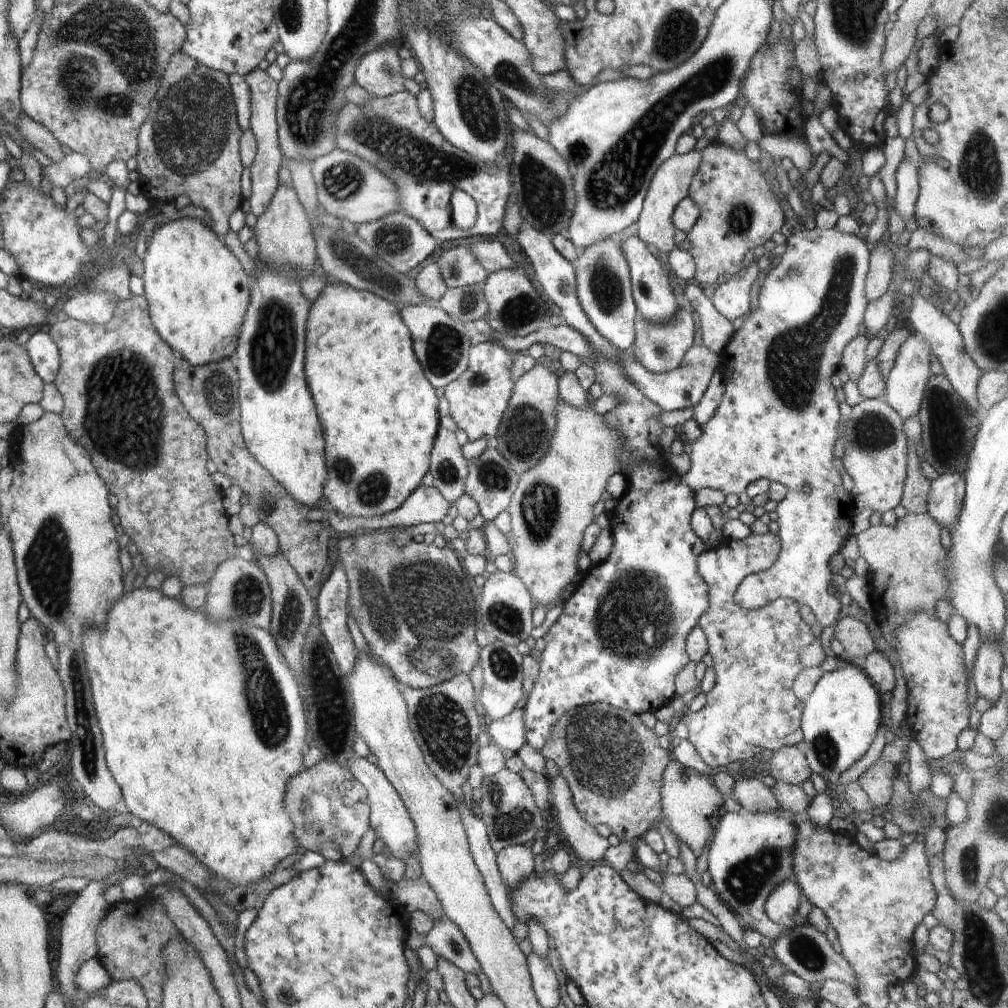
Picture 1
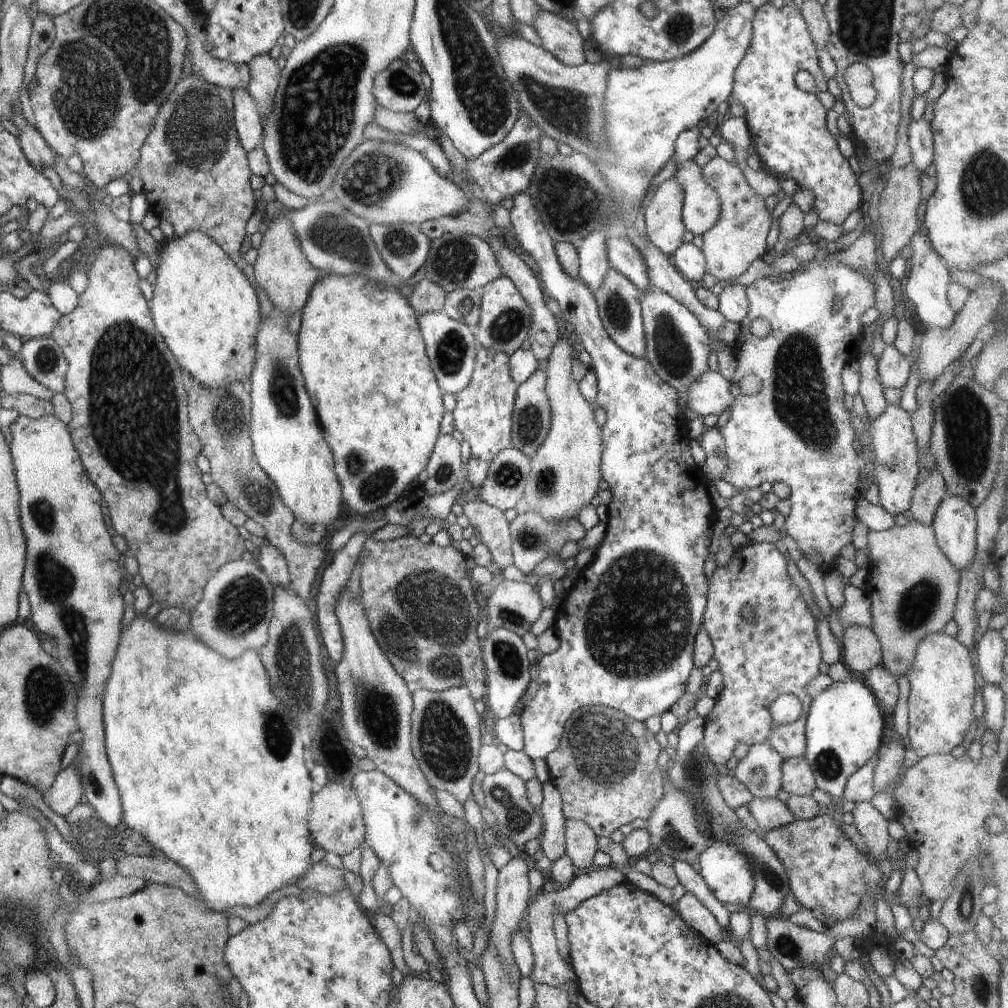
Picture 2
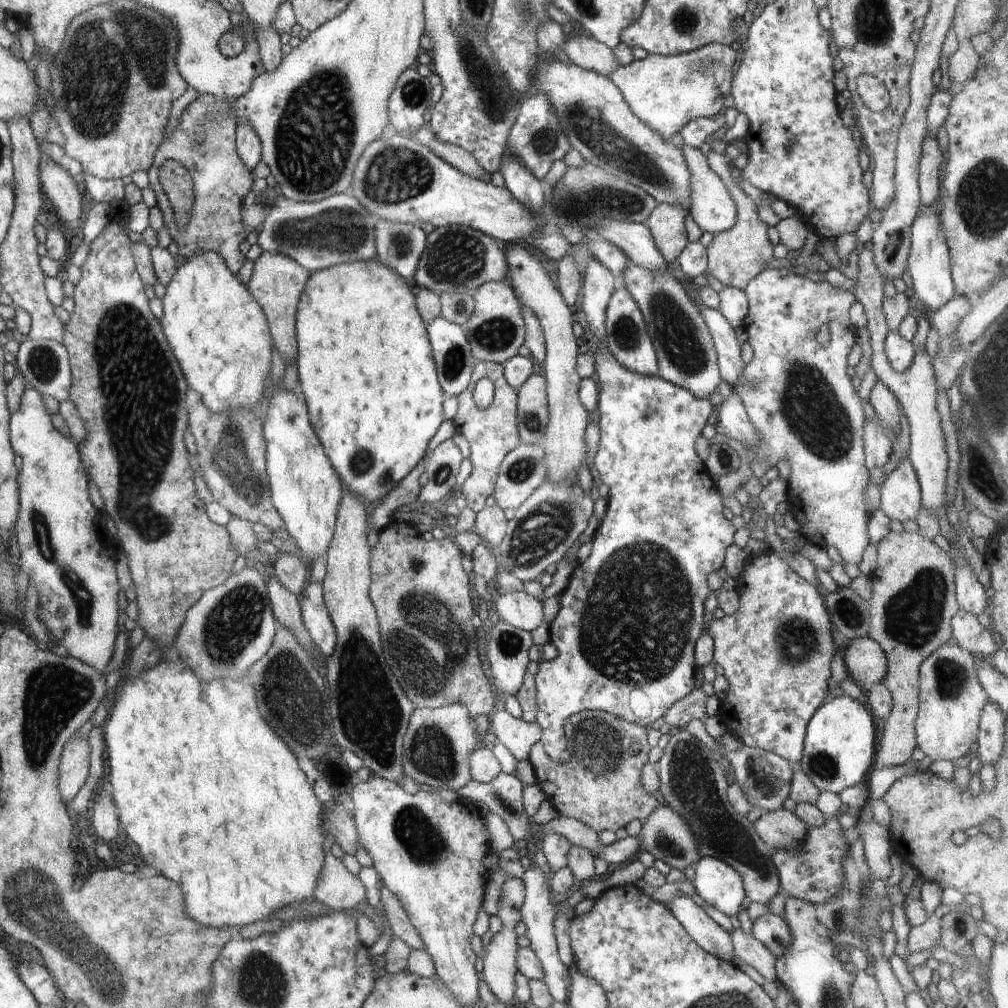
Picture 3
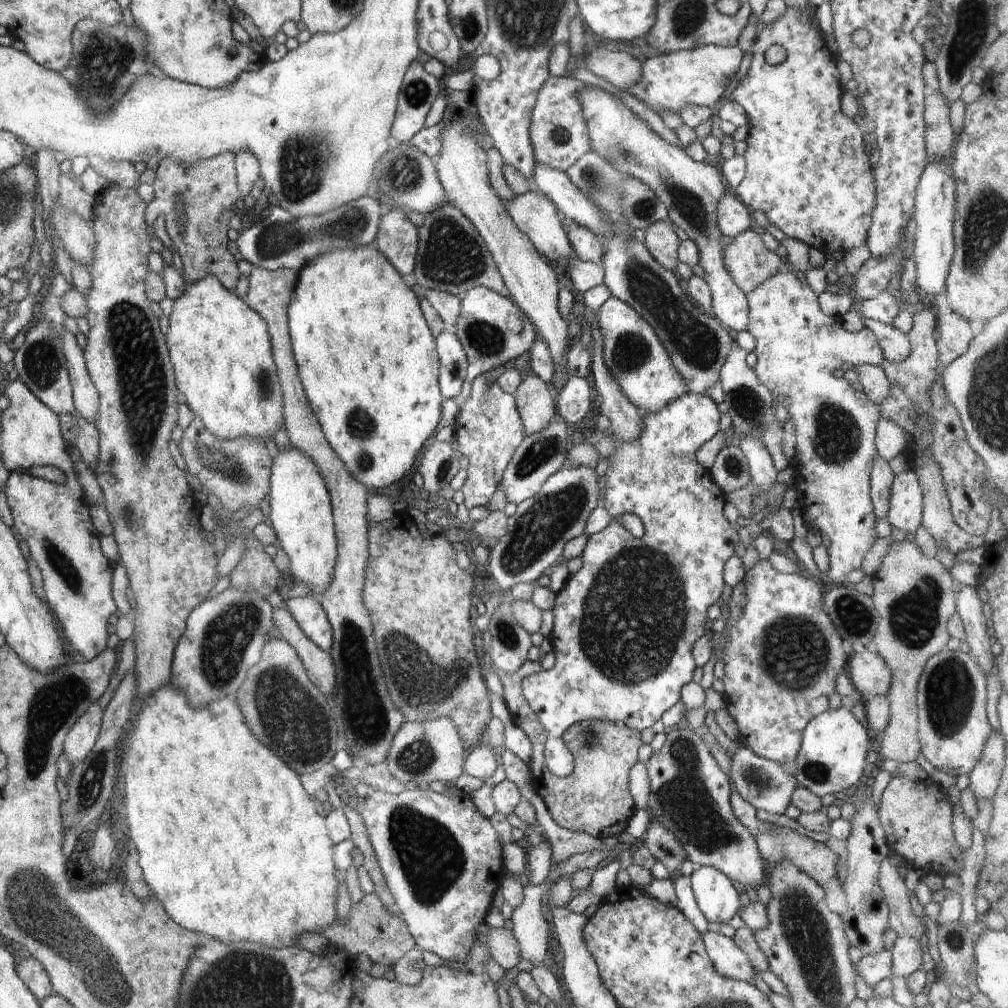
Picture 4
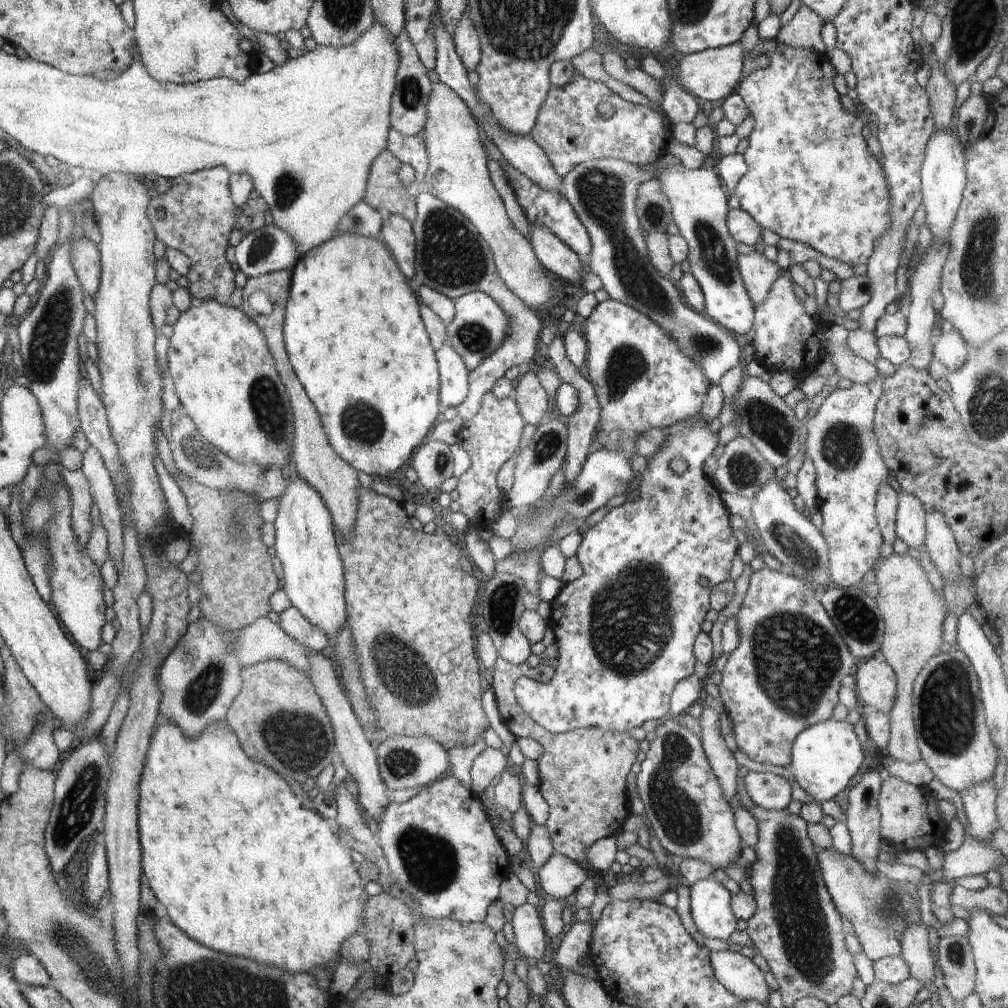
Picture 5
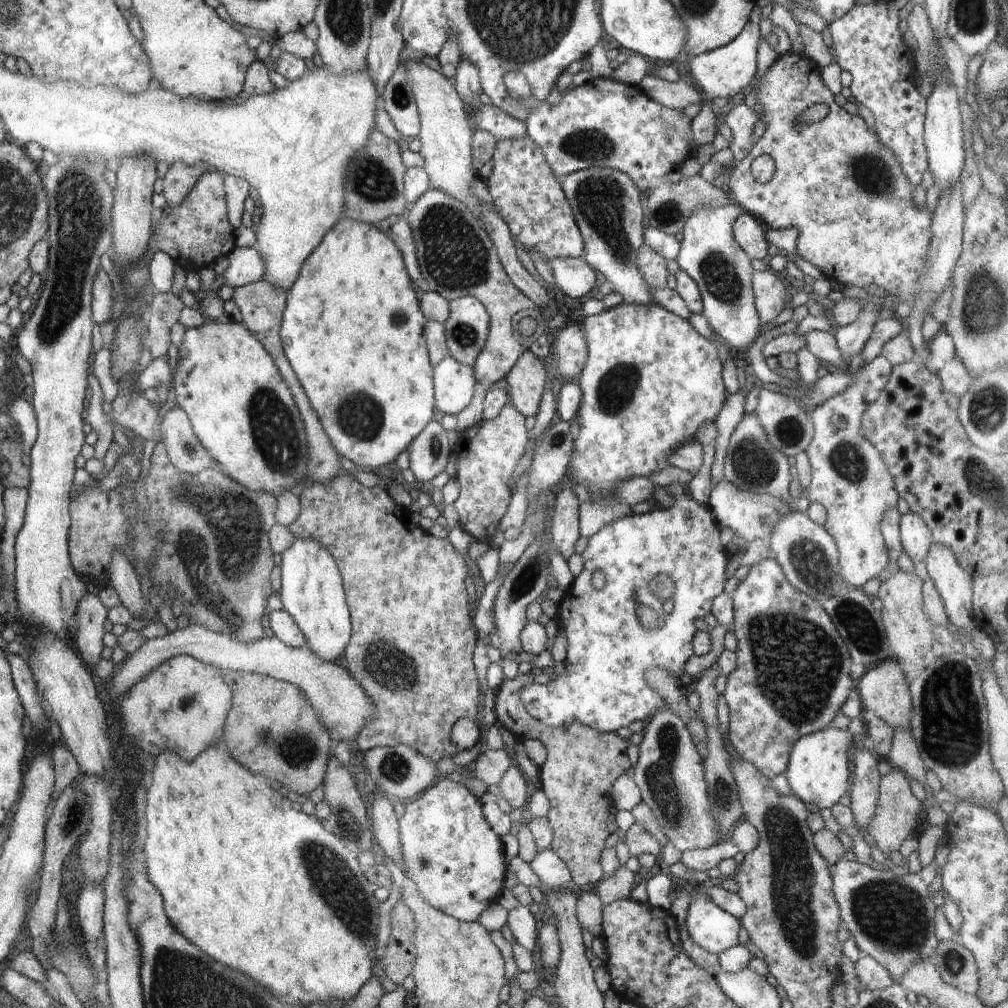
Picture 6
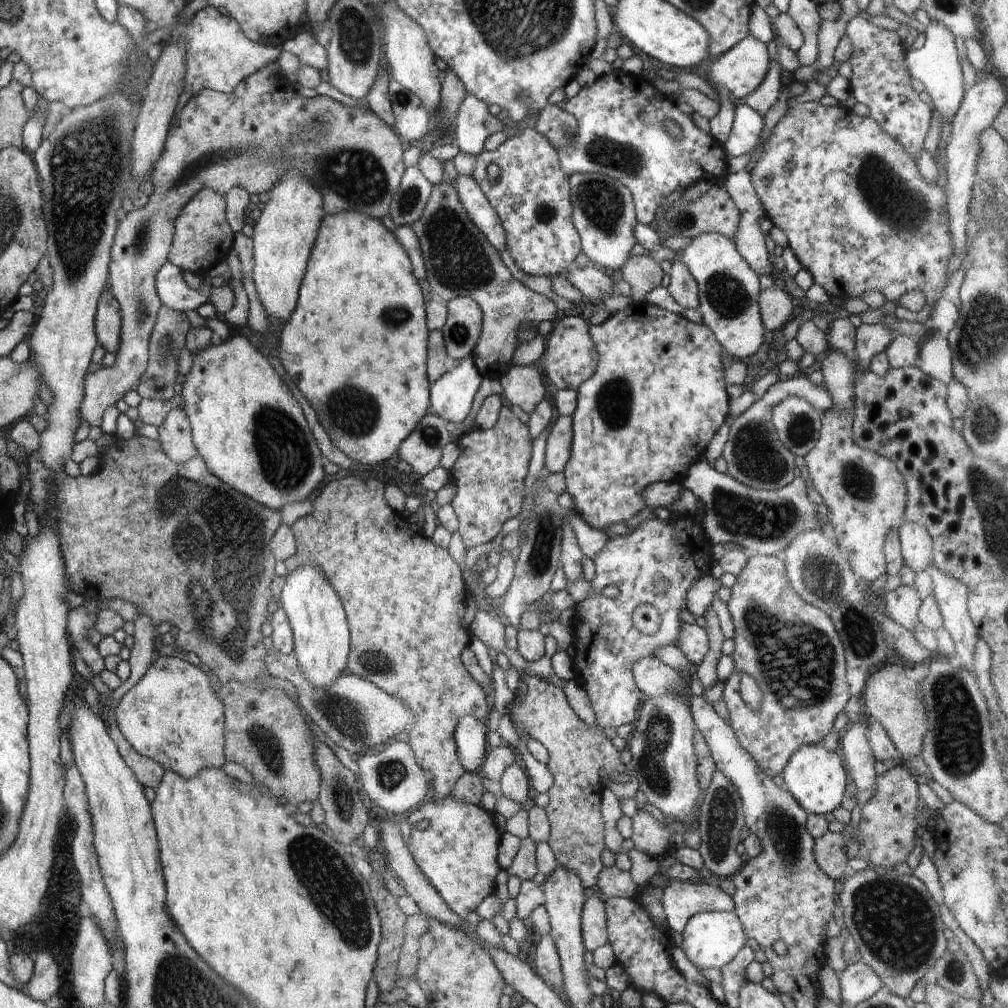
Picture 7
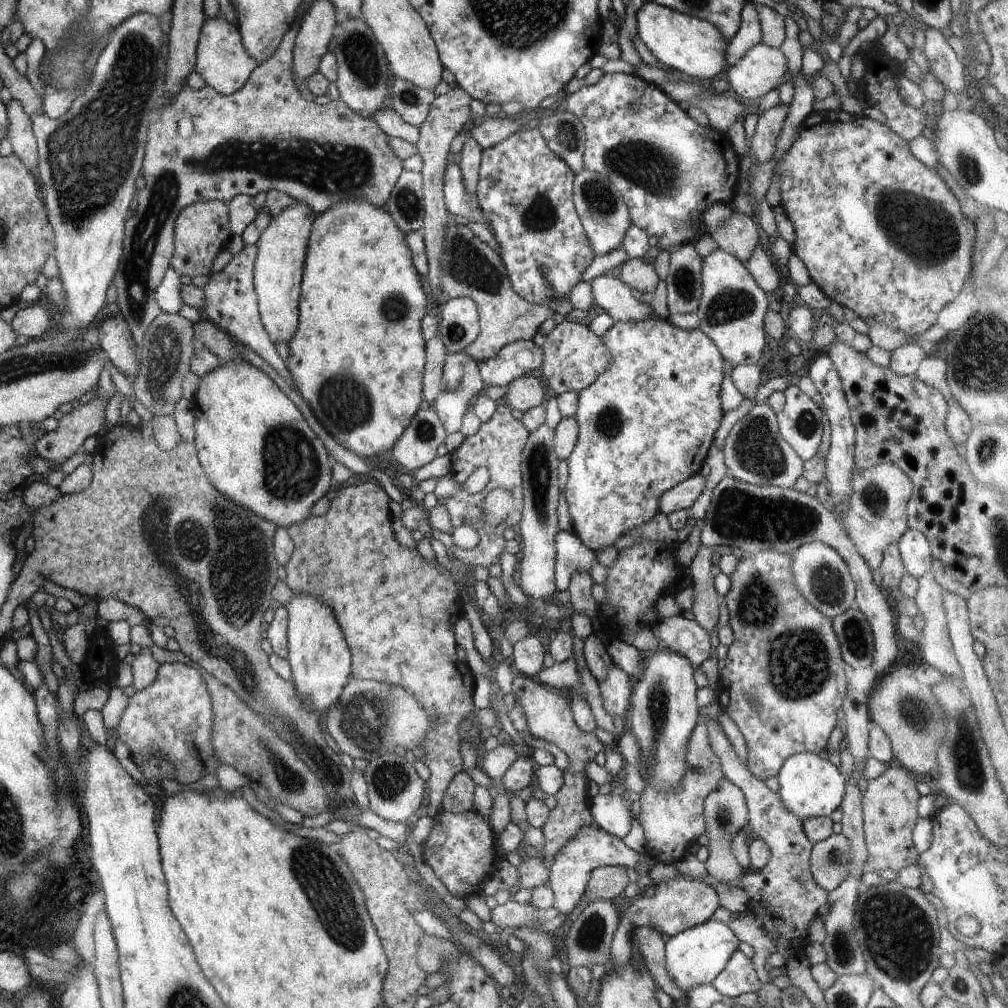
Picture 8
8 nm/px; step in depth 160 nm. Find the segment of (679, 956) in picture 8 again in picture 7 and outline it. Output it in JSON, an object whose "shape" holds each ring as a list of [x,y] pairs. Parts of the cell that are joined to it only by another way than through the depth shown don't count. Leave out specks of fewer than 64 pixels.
{"shape":[[[710,911],[698,913],[687,920],[676,939],[686,958],[698,969],[719,968],[732,963],[746,945],[747,934],[735,911]]]}

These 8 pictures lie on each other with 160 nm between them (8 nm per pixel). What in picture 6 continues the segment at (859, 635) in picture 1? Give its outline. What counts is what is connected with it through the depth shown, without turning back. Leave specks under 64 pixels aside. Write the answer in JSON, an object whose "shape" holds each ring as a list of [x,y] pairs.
{"shape":[[[894,657],[868,668],[864,676],[856,682],[864,710],[876,713],[895,731],[910,730],[912,699],[909,684]]]}

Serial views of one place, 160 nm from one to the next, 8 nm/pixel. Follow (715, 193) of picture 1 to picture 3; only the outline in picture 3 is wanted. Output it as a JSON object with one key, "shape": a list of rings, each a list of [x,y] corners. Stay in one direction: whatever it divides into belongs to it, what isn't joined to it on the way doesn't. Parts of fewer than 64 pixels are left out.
{"shape":[[[706,148],[705,153],[710,169],[721,182],[724,182],[728,194],[736,204],[737,212],[736,224],[726,232],[716,234],[712,244],[707,248],[707,272],[718,279],[724,287],[736,287],[744,291],[748,282],[768,269],[768,264],[775,260],[774,248],[768,237],[768,227],[759,216],[757,205],[744,192],[740,184],[737,184],[737,170],[730,167],[725,155],[716,154],[710,148]]]}

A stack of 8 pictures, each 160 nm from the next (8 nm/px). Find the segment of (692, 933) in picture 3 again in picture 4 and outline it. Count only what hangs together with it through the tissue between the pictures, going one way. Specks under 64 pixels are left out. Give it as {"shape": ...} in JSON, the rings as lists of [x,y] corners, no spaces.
{"shape":[[[711,927],[706,934],[700,936],[706,953],[714,966],[714,970],[732,980],[740,980],[755,984],[757,972],[752,968],[744,952],[734,943],[733,938],[727,938]]]}

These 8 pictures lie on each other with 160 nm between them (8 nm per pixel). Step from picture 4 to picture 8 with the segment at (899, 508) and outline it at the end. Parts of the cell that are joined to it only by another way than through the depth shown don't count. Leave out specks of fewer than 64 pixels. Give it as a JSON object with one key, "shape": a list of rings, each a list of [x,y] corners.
{"shape":[[[908,529],[897,542],[902,562],[909,575],[919,579],[932,571],[933,558],[928,539],[914,529]]]}

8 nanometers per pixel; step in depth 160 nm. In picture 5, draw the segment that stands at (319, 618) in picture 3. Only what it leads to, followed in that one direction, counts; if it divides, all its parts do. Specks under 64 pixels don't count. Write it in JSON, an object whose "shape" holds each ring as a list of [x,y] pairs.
{"shape":[[[295,606],[288,607],[281,612],[278,615],[277,623],[292,640],[304,645],[314,653],[322,652],[328,644],[328,637],[316,626],[310,624]]]}

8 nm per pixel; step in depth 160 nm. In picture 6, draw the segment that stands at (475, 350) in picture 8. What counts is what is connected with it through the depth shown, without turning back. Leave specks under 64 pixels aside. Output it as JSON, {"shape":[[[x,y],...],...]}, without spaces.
{"shape":[[[436,188],[428,189],[409,208],[404,219],[412,229],[416,258],[422,278],[428,282],[430,291],[440,293],[449,301],[472,295],[482,302],[489,316],[488,336],[473,366],[477,382],[475,396],[468,408],[455,416],[458,430],[467,431],[480,422],[488,390],[498,380],[506,378],[518,357],[526,352],[517,342],[519,336],[512,336],[517,333],[512,328],[512,316],[528,308],[547,315],[547,306],[537,305],[509,279],[498,258],[496,247],[482,224],[463,202],[452,198],[452,195]]]}

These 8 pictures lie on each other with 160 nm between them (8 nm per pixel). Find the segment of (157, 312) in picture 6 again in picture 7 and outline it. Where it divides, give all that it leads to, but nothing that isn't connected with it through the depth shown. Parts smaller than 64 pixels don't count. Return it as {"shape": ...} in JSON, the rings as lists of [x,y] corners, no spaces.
{"shape":[[[164,305],[160,307],[149,338],[148,368],[140,378],[140,384],[136,389],[143,399],[170,401],[176,395],[174,384],[181,380],[178,373],[178,358],[180,358],[180,352],[186,344],[186,335],[190,329],[191,322],[186,313],[172,310]]]}

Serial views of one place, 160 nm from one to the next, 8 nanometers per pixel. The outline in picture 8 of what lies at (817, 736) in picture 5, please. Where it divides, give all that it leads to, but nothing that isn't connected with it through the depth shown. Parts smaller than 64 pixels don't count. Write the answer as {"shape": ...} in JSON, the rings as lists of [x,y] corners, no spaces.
{"shape":[[[816,753],[792,755],[783,762],[777,776],[780,790],[777,790],[776,793],[780,797],[781,804],[789,813],[792,813],[794,817],[798,817],[801,821],[816,817],[829,817],[834,810],[841,806],[847,778],[828,759],[823,759]]]}

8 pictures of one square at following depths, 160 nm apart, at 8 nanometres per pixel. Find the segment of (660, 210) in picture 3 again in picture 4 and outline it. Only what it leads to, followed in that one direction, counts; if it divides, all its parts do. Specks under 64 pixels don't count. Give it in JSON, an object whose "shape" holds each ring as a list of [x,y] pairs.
{"shape":[[[670,220],[651,224],[644,230],[643,243],[656,262],[666,270],[675,271],[679,261],[677,250],[681,240],[672,230],[671,225]]]}

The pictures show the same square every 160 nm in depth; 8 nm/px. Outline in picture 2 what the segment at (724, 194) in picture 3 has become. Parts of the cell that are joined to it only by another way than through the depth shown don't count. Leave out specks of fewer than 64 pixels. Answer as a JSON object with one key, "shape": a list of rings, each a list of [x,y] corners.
{"shape":[[[694,160],[683,162],[675,178],[684,191],[683,223],[692,234],[704,234],[721,215],[721,198],[704,178],[702,167]]]}

